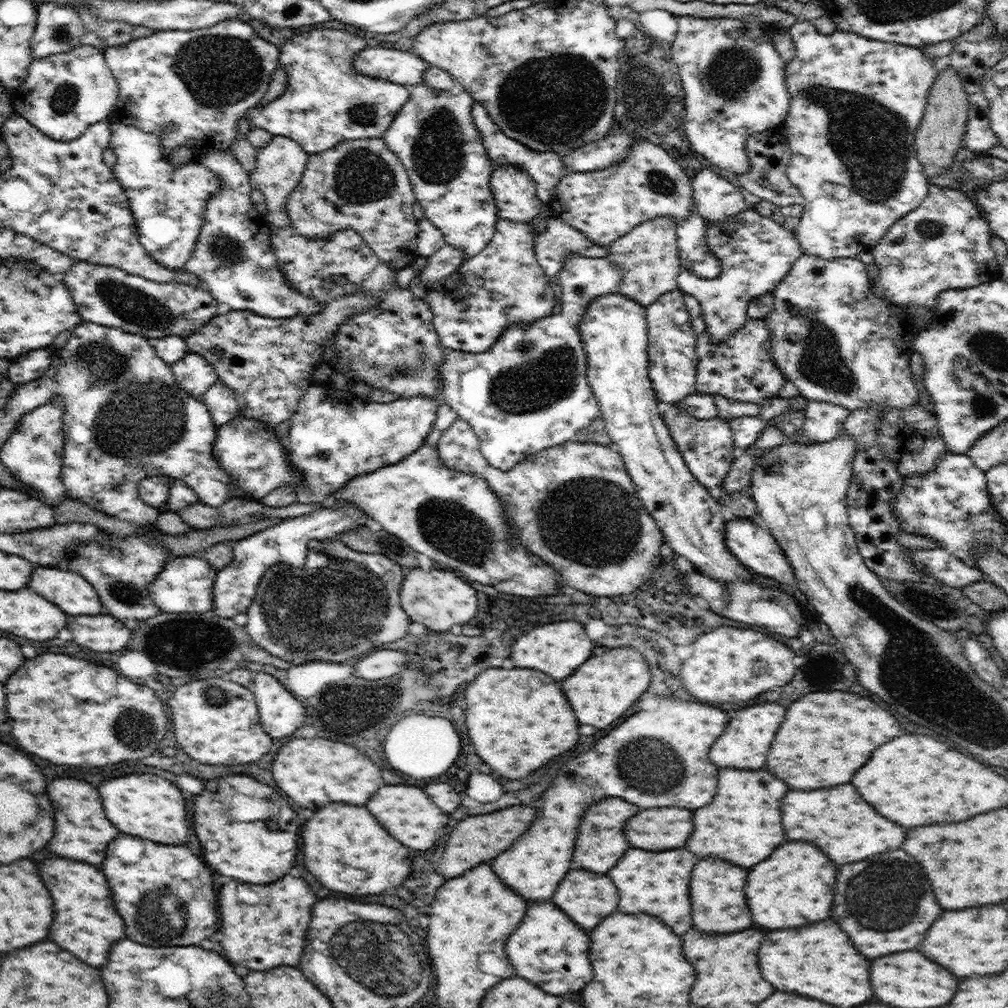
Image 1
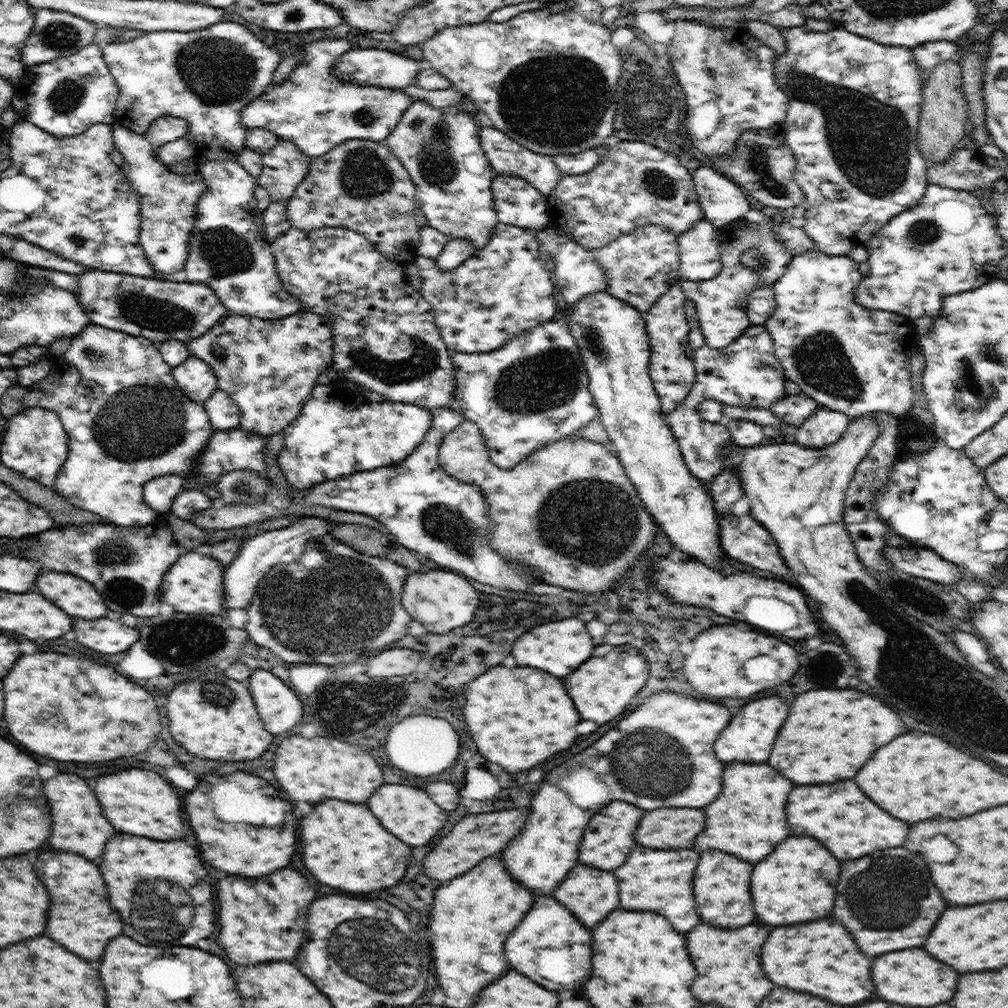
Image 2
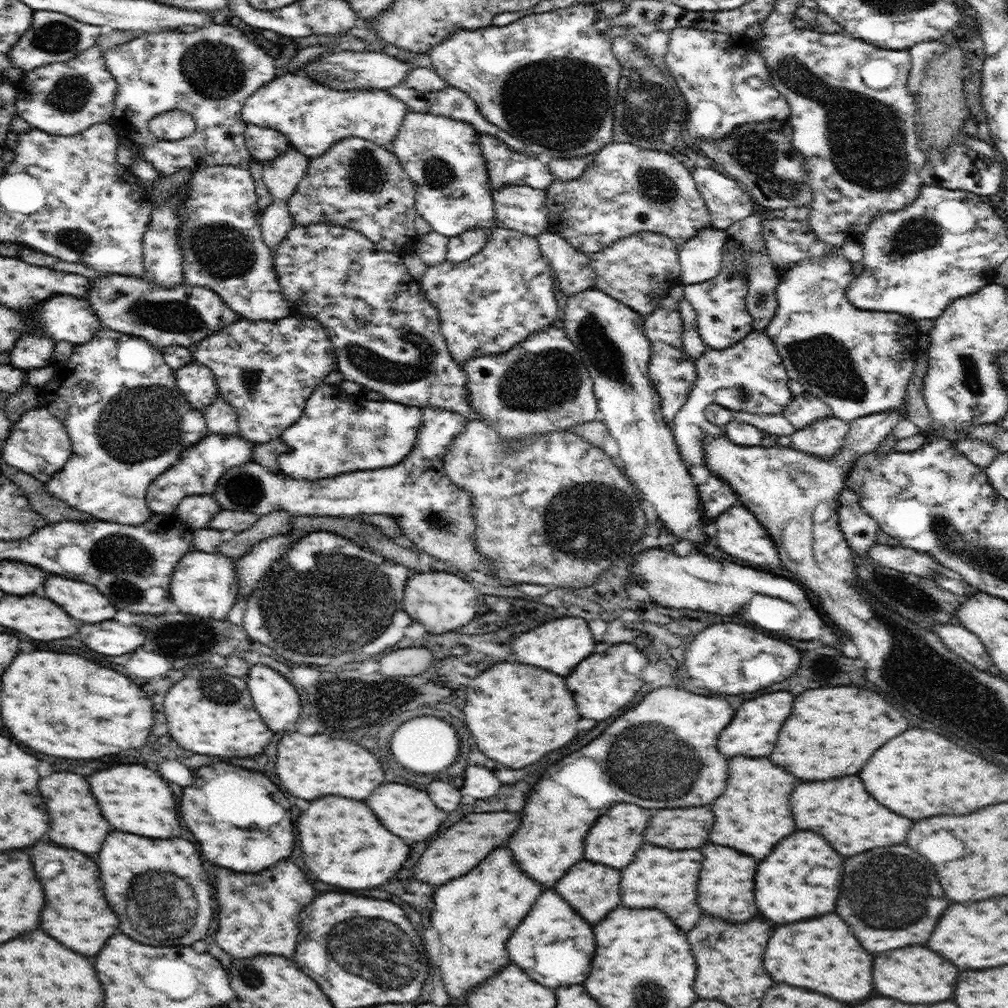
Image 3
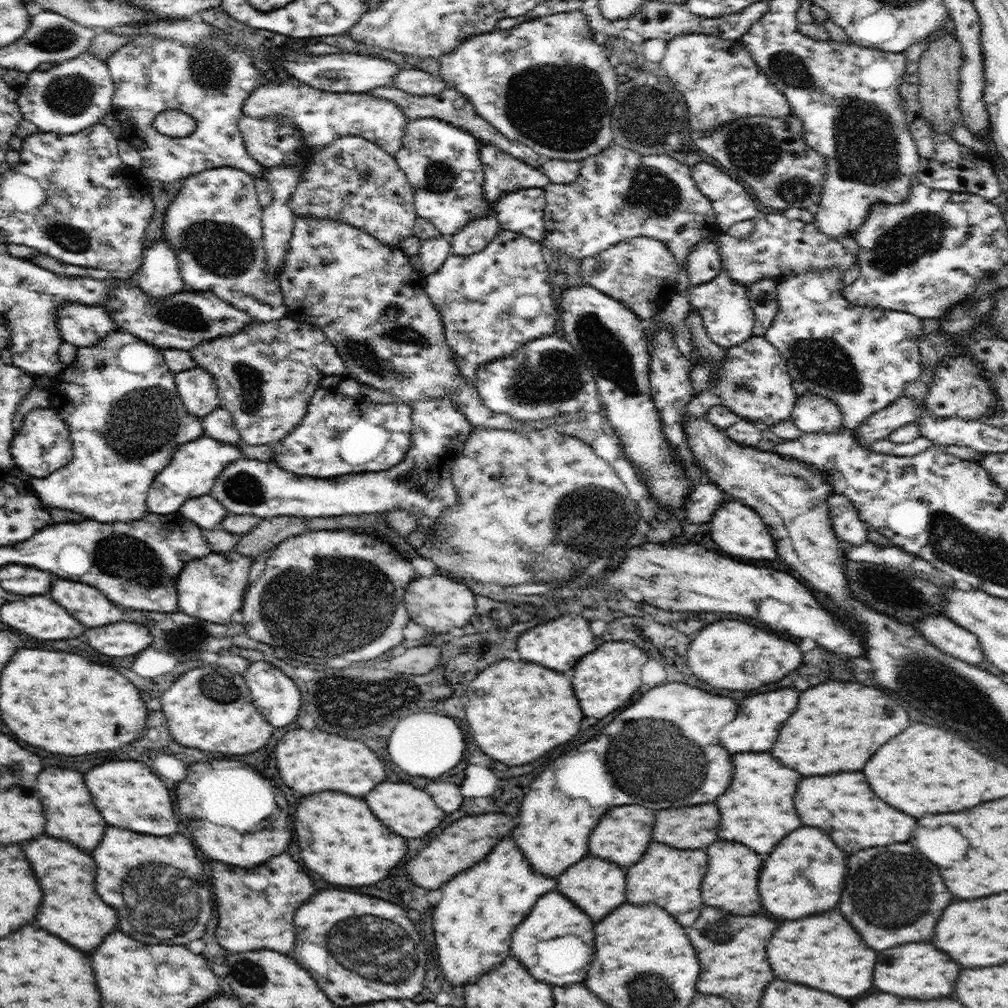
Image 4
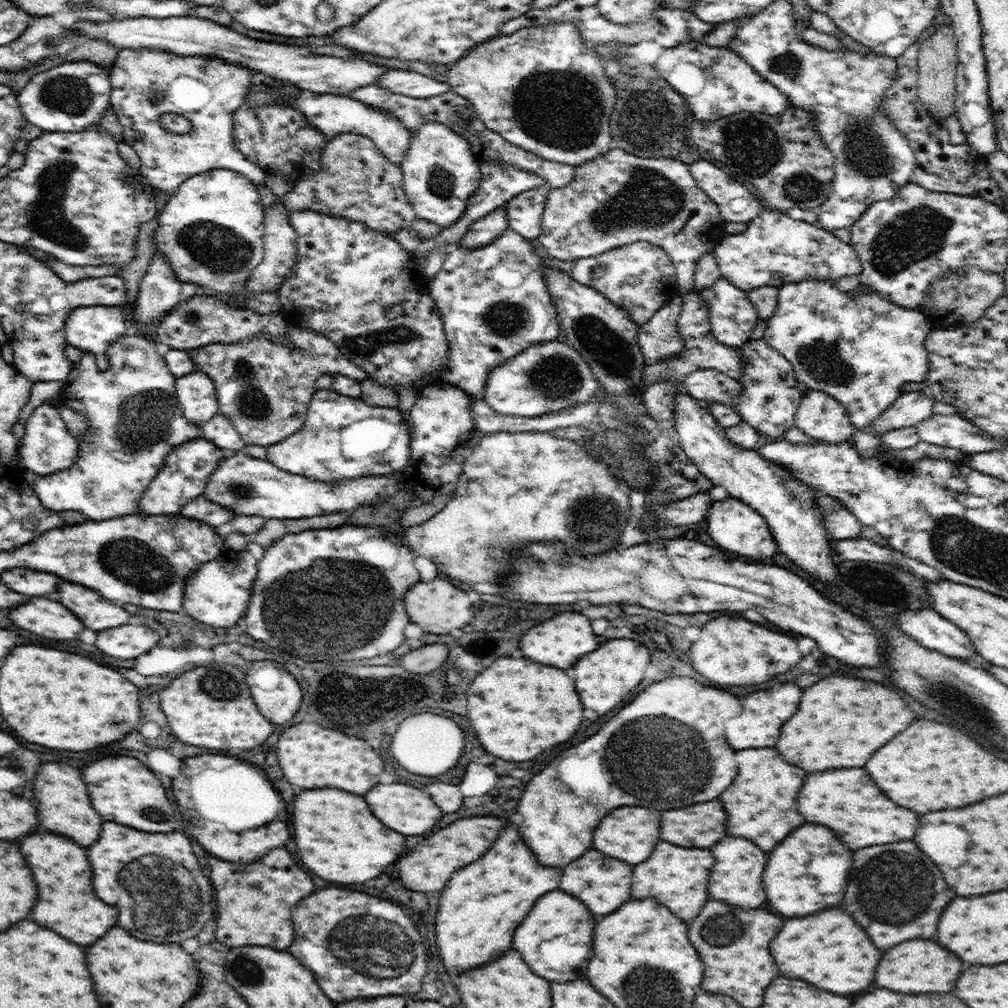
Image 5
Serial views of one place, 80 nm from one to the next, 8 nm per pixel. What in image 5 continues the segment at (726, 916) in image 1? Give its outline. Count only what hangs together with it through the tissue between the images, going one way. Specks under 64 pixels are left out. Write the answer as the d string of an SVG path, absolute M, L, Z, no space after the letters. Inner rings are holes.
M724 836L724 840L712 846L712 854L716 858L716 864L712 868L708 882L710 898L736 904L742 908L758 908L766 902L766 892L762 886L762 874L768 860L766 852L756 848L756 844L752 844L750 840L738 836Z

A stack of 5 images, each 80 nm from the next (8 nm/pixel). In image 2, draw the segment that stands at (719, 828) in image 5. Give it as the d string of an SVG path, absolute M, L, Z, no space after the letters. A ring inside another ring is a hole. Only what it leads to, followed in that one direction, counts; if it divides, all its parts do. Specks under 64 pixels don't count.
M656 808L642 818L636 840L648 848L692 848L694 834L706 826L702 810L694 808Z

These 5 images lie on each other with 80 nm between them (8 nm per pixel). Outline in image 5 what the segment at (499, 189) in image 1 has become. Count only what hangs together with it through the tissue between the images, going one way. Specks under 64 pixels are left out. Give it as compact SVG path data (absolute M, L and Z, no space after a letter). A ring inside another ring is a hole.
M549 186L522 192L504 205L509 227L528 240L538 240Z

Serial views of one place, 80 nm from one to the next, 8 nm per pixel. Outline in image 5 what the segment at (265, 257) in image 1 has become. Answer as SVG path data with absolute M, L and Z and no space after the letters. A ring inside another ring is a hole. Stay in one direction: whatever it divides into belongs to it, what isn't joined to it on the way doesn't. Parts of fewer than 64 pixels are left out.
M214 168L209 172L192 176L170 195L168 203L158 216L156 250L162 252L169 260L174 274L182 283L200 285L214 291L218 296L240 293L247 296L247 300L242 302L244 310L258 312L260 316L280 315L282 305L280 305L278 290L251 294L245 289L248 277L263 259L264 210L257 185L238 172L230 171L227 168Z

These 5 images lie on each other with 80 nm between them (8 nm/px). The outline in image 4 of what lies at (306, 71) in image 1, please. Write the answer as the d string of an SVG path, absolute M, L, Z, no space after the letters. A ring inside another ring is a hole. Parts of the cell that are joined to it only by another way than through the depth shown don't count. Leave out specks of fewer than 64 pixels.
M290 76L287 81L262 84L250 93L243 106L243 114L256 118L270 115L282 122L292 121L305 138L311 154L332 144L341 136L361 136L376 143L388 154L396 156L403 143L407 120L395 102L384 100L368 92L330 92L302 84Z

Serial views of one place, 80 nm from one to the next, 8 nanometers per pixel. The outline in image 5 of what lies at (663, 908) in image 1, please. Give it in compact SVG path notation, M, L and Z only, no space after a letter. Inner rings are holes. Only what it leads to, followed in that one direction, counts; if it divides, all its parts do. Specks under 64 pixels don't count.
M660 842L644 864L634 866L632 898L656 898L678 918L682 918L684 922L692 922L708 902L708 876L712 864L714 856L710 850L680 848L676 844Z

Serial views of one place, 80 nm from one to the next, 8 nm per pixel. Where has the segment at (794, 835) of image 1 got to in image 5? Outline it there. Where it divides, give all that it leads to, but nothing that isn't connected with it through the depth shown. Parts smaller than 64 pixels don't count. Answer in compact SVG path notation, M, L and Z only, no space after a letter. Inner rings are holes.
M840 768L840 770L828 770L828 772L814 772L808 774L804 780L804 786L798 796L800 802L800 814L808 822L818 822L828 828L832 828L842 842L846 842L852 850L864 848L864 846L874 846L874 844L890 844L890 842L900 842L900 840L910 840L920 824L920 818L916 812L900 808L898 804L892 804L880 788L876 788L876 782L864 768Z

